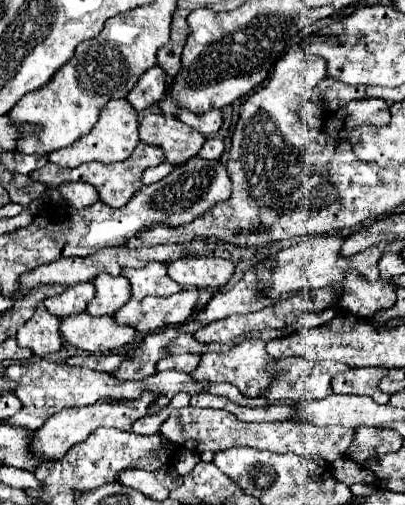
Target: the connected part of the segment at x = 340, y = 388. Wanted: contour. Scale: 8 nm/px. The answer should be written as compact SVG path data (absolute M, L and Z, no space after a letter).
M351 368L347 372L339 372L339 378L333 382L333 392L369 396L385 404L389 396L379 390L379 380L383 374L387 374L385 368Z

